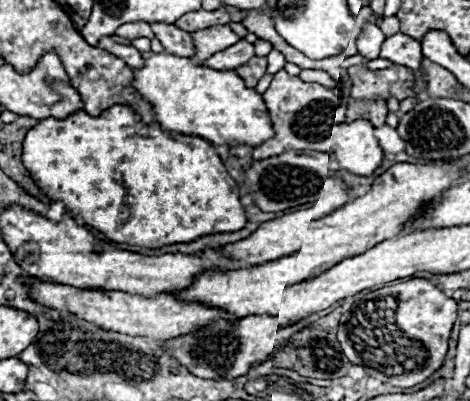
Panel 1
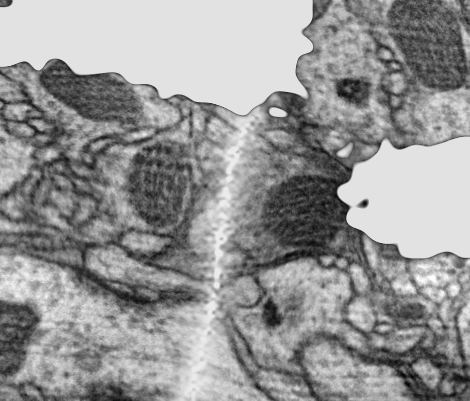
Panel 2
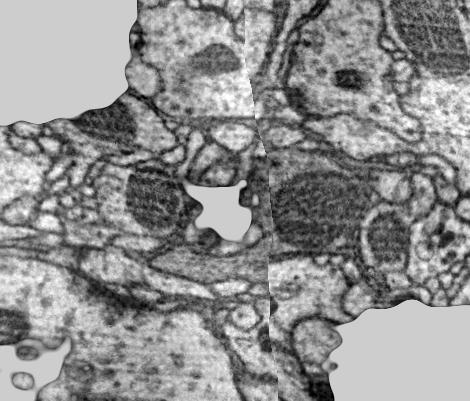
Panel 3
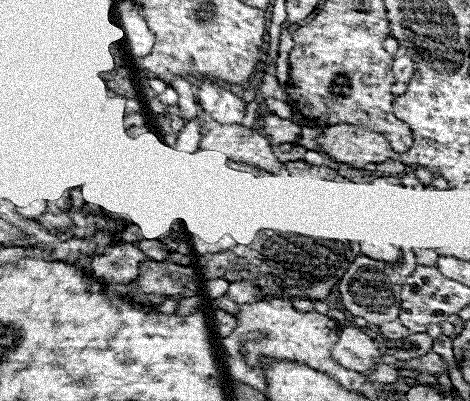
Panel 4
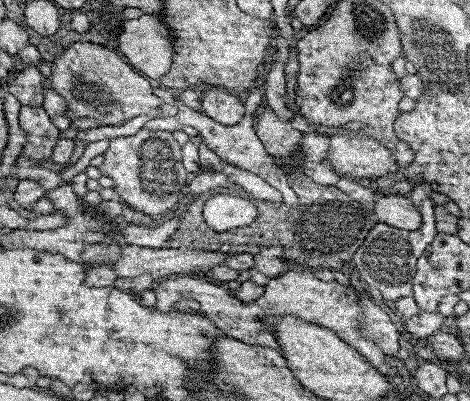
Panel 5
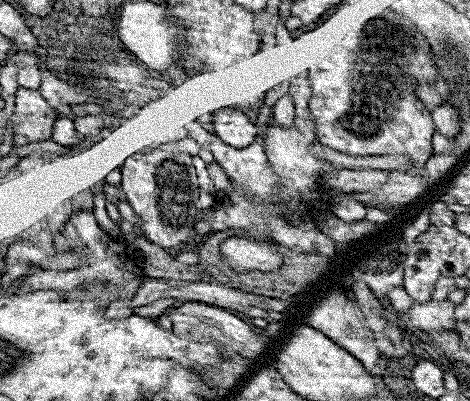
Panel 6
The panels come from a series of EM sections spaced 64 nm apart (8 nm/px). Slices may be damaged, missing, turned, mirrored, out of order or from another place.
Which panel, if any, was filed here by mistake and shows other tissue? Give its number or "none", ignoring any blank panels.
1

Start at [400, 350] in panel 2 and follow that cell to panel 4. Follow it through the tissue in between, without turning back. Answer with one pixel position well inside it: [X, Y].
[431, 363]

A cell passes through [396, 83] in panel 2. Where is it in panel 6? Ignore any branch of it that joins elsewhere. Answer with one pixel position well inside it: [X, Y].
[447, 121]

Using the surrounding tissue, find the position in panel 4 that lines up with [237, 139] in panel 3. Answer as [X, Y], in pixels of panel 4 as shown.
[231, 113]

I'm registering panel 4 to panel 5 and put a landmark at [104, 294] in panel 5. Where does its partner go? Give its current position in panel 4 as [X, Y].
[114, 312]

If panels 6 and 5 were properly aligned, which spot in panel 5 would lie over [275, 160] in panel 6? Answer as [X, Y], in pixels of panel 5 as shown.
[262, 135]

